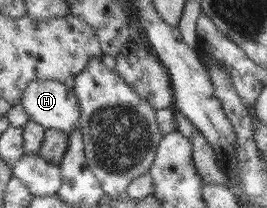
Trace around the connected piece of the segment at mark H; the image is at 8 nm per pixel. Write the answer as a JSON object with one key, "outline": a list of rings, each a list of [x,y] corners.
{"outline":[[[31,80],[22,91],[19,103],[29,120],[45,129],[55,128],[68,134],[78,130],[81,110],[72,86],[57,80]]]}

